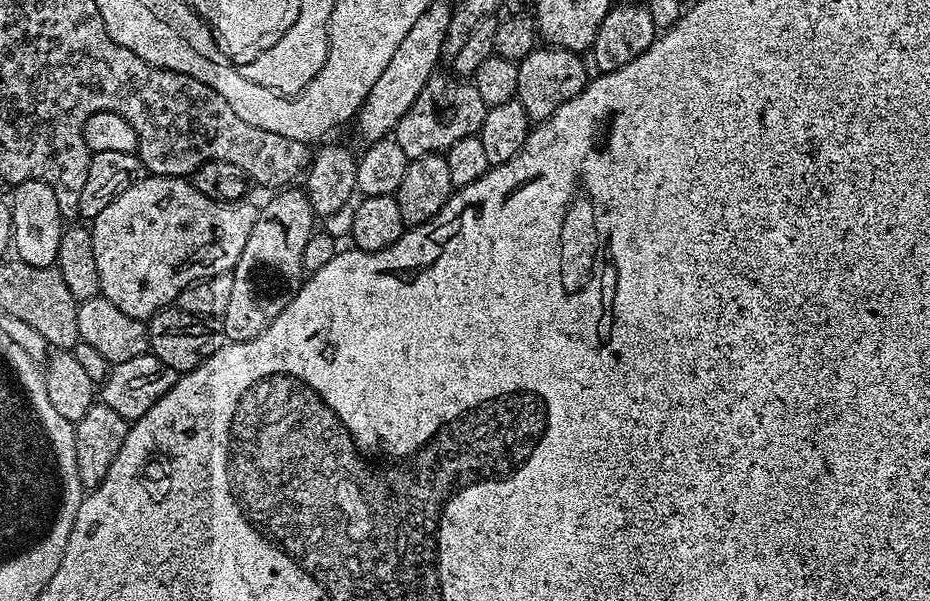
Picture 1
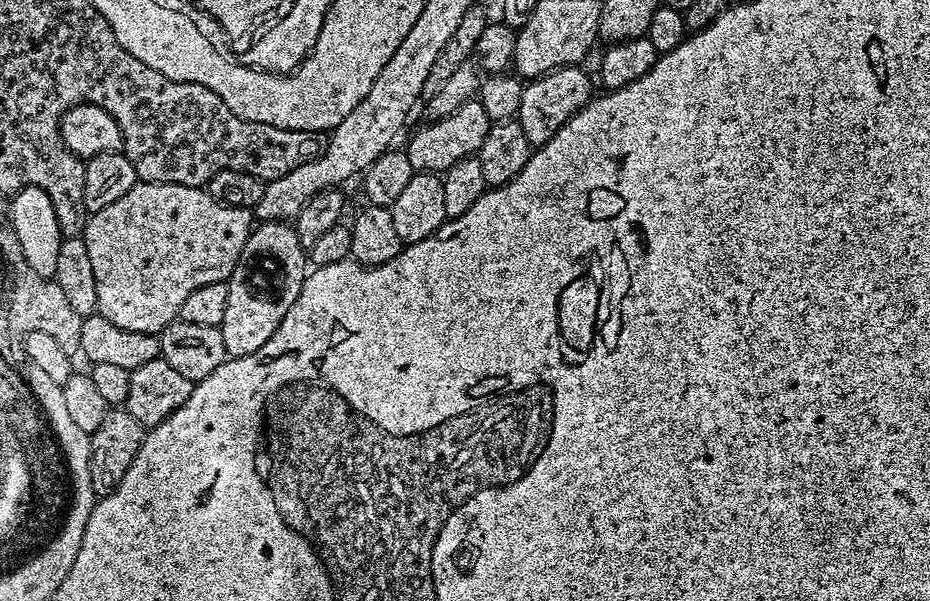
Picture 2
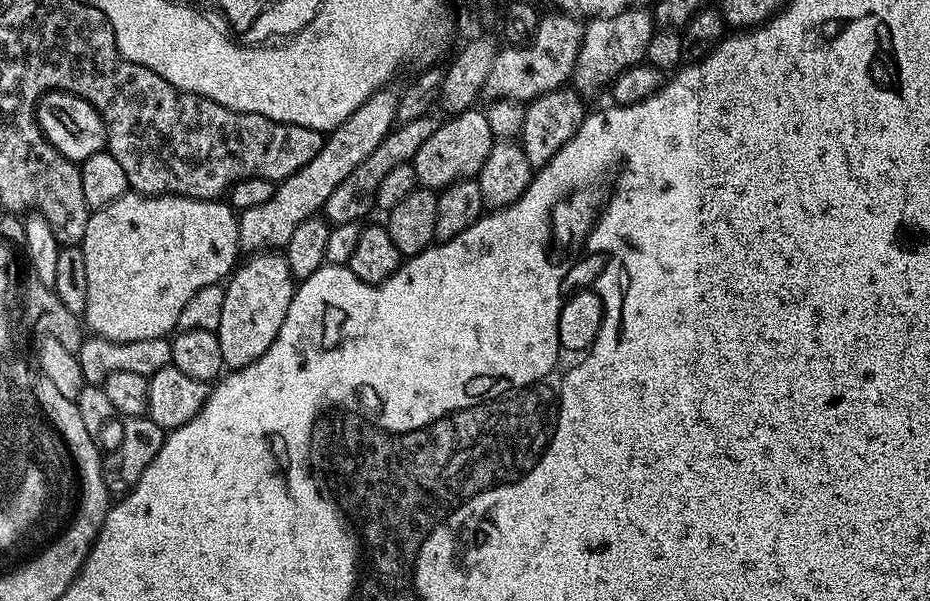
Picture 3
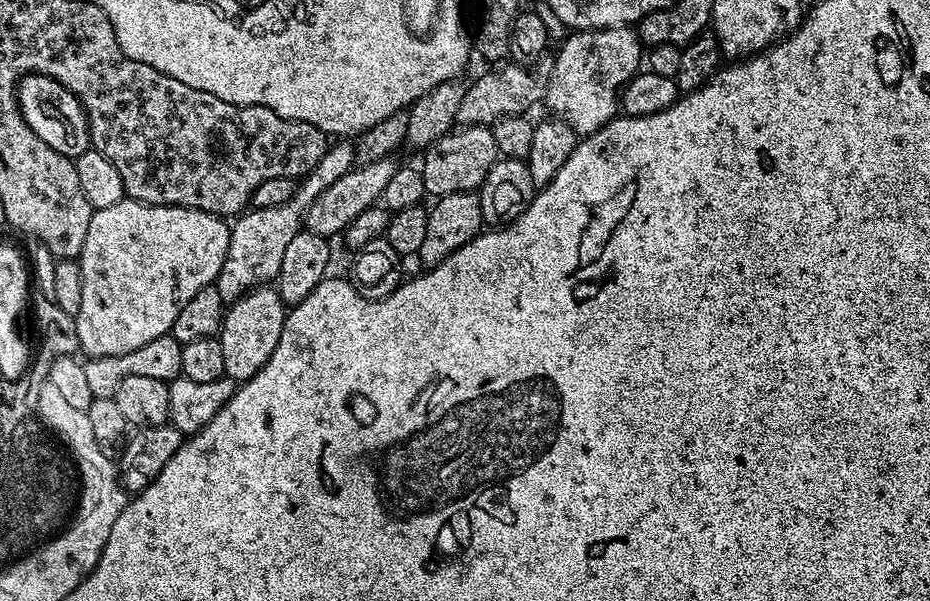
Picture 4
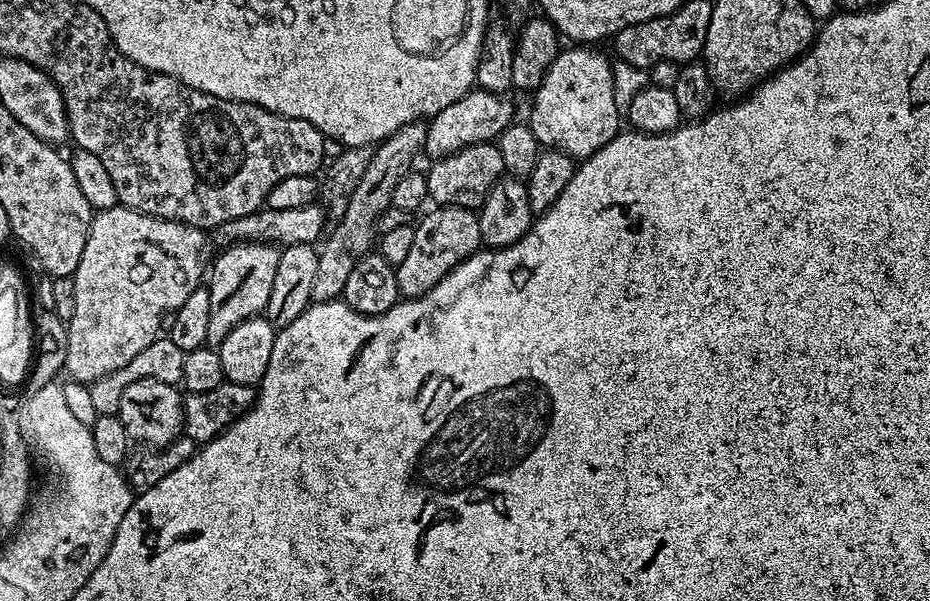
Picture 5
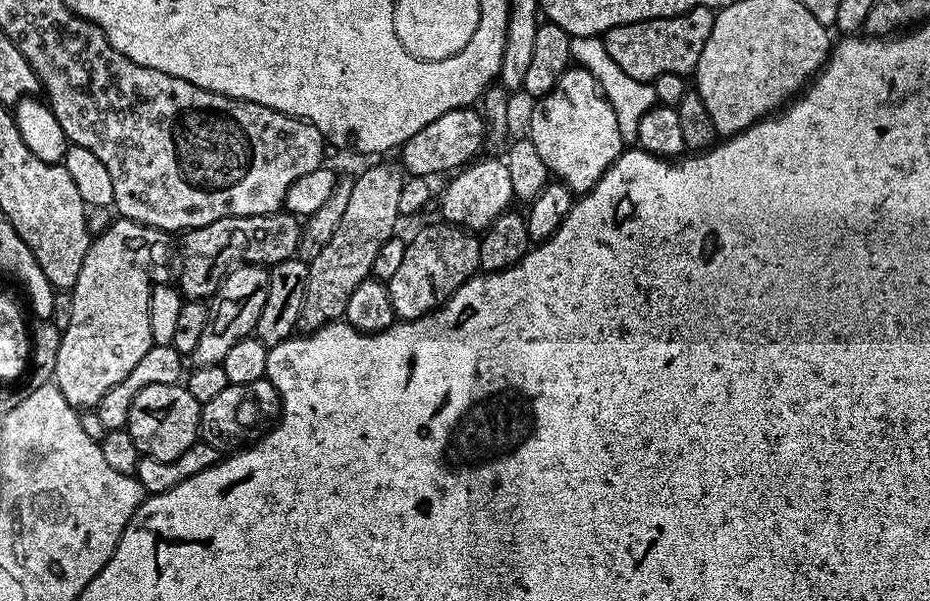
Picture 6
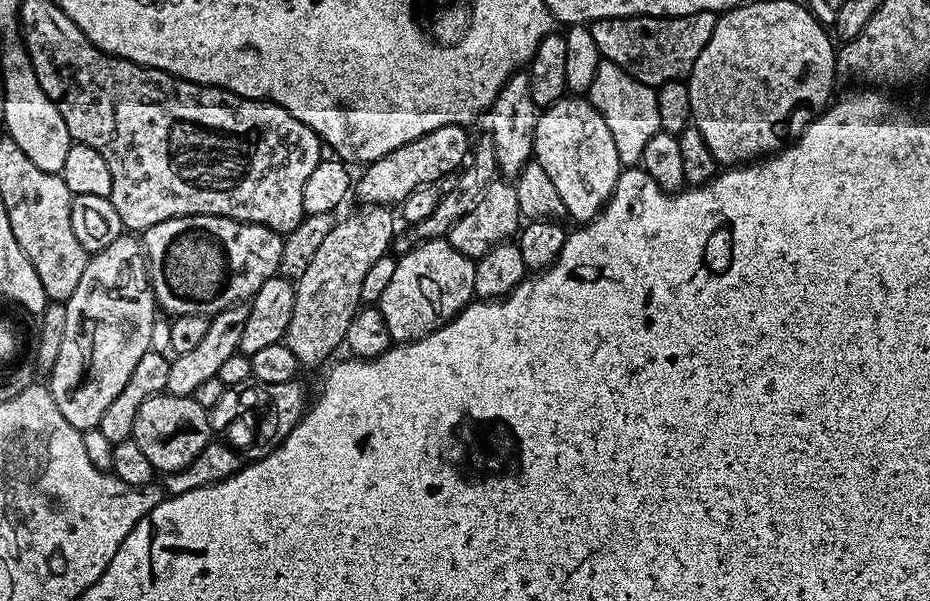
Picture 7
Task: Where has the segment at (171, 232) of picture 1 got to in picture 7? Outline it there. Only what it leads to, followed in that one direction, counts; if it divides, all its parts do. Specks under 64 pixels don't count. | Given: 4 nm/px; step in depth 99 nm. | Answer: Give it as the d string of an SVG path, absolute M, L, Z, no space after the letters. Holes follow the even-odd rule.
M135 235L120 236L102 251L89 255L86 270L82 270L82 282L78 282L74 294L70 294L66 301L66 330L62 334L62 350L58 350L58 358L46 380L46 387L54 398L54 406L58 406L62 418L66 418L70 426L82 434L99 428L102 414L106 414L110 402L118 398L122 386L126 386L130 374L134 374L134 366L138 366L142 354L149 352L156 319L158 305L152 293L152 283L148 281L144 245Z

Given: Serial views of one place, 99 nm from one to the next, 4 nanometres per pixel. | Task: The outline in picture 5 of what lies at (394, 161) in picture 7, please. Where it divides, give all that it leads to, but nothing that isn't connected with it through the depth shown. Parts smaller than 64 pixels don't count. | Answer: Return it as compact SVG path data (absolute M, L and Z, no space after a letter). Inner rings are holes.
M473 90L458 98L458 102L446 106L446 110L431 117L427 123L428 133L422 149L423 155L425 157L428 155L432 160L440 160L471 144L487 144L495 141L496 137L502 134L502 130L506 130L514 120L512 104L508 98L504 94Z

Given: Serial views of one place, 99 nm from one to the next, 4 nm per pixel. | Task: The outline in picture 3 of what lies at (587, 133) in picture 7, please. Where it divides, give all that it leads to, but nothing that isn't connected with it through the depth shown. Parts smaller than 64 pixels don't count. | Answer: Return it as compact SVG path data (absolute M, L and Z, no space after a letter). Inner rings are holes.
M639 6L622 10L613 16L593 16L584 24L582 46L578 50L571 83L577 92L589 94L599 88L607 89L619 72L625 72L634 64L641 63L648 55L650 38L654 31L654 16Z

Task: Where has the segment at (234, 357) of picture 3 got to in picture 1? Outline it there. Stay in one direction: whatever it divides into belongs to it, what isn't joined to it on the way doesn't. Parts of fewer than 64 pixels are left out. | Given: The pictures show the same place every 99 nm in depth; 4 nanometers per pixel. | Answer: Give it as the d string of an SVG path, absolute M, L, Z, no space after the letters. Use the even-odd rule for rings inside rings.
M288 186L273 196L276 197L265 208L257 211L254 230L250 230L250 238L246 238L242 258L238 258L231 271L234 290L222 317L222 332L232 342L258 338L258 334L262 334L262 330L266 330L266 326L270 326L286 306L290 306L306 272L303 250L314 231L308 193L301 189L299 192L296 186Z

